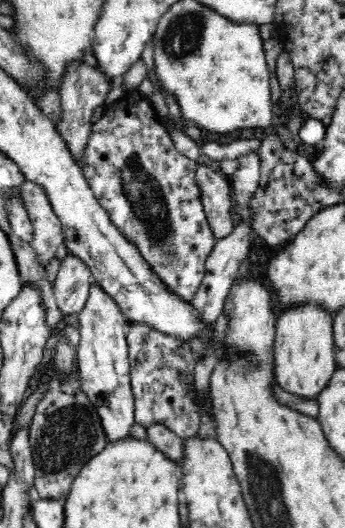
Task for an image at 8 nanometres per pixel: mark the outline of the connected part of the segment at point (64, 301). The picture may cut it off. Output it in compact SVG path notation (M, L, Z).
M68 254L60 262L53 288L57 305L67 315L80 311L89 296L90 270L77 256Z

